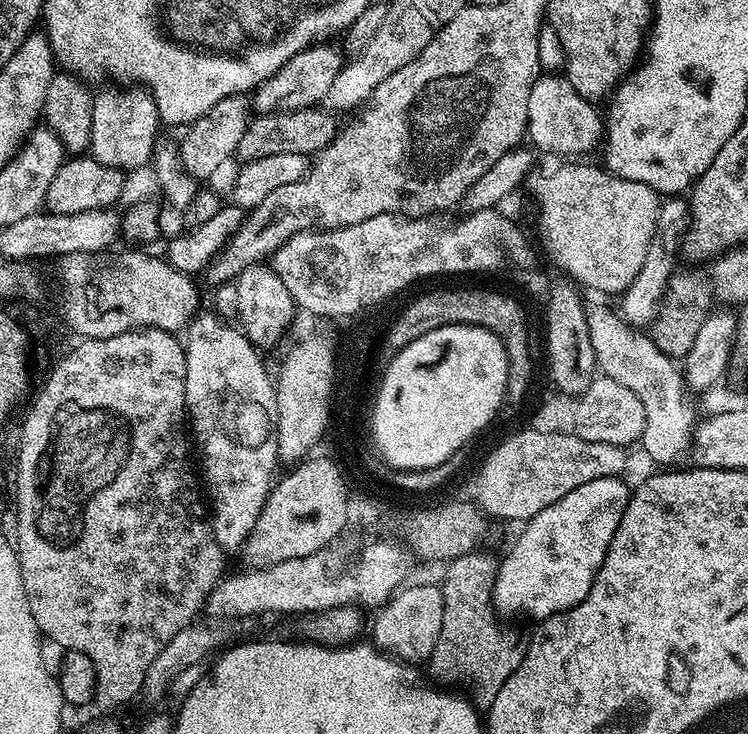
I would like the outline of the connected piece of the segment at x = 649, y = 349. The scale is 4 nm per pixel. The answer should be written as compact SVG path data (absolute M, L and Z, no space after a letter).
M592 307L587 311L587 330L594 349L597 369L633 391L643 406L644 452L654 463L672 466L676 459L689 451L698 416L692 404L693 397L685 385L681 369L664 352L658 350L649 335L639 334L614 308Z

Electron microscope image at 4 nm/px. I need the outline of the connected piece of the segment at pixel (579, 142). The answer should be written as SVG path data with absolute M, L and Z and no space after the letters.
M541 75L530 90L527 139L532 139L531 143L537 149L540 147L544 152L572 156L568 158L583 157L580 156L583 152L592 152L595 148L597 151L601 147L606 124L602 119L601 109L599 112L596 108L599 107L593 101L582 98L582 94L578 94L578 90L574 90L574 86L570 86L563 75Z

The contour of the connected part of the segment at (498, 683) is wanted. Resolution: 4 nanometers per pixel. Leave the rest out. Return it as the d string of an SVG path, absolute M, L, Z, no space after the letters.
M483 550L467 552L466 555L460 555L449 561L445 568L447 570L444 574L444 580L440 582L444 602L442 627L440 627L438 640L436 640L426 666L430 668L430 670L428 669L429 675L432 674L434 676L432 678L437 681L442 680L441 683L447 684L446 682L458 681L470 684L474 690L472 696L475 703L480 706L487 706L492 703L510 675L514 674L514 670L521 665L530 638L526 632L524 634L514 626L506 628L493 606L493 584L496 581L499 568L497 557L494 558L490 553L483 552Z

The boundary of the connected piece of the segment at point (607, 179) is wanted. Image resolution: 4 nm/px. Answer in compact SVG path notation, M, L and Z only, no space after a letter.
M584 162L569 163L572 164L569 168L560 168L545 176L532 174L527 177L526 188L528 186L532 191L536 208L540 211L540 240L549 258L565 272L563 275L581 289L623 294L646 262L646 250L650 250L650 242L656 237L662 196L642 182L614 176L603 167L580 163Z

